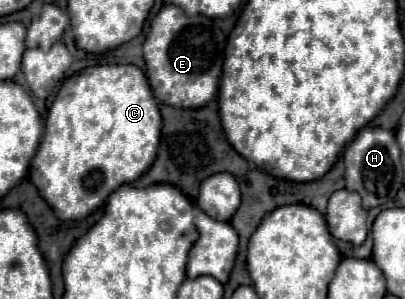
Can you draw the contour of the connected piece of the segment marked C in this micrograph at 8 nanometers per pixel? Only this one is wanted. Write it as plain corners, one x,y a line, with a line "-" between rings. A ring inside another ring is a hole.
96,65
66,79
48,111
42,143
32,159
30,179
58,219
84,219
102,207
108,195
124,183
136,181
156,159
162,117
158,101
142,69
136,65

